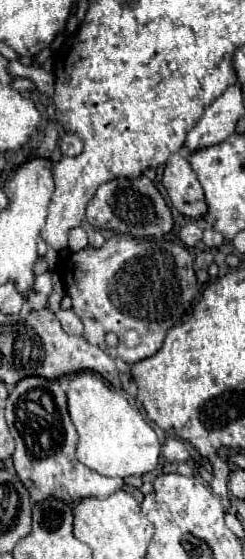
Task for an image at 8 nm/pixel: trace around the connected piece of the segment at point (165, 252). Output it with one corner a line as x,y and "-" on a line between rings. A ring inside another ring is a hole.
113,235
99,249
85,247
85,249
73,253
69,257
67,273
69,275
65,275
65,289
67,289
67,295
73,299
73,311
77,313
77,317
81,317
81,321
85,325
83,337
91,345
99,345
111,357
121,359
127,365
155,355
159,351
159,347
163,345
167,329
171,329
173,325
177,325
185,319
187,311
191,309
193,301
199,295
199,287
197,287
197,279
195,279
195,271
193,271
193,257
189,255
189,251
185,247
171,243
171,241
153,241
151,243
151,241
135,241
135,239
123,237
123,235
-
109,331
119,335
119,345
115,349
109,349
105,345
103,337

